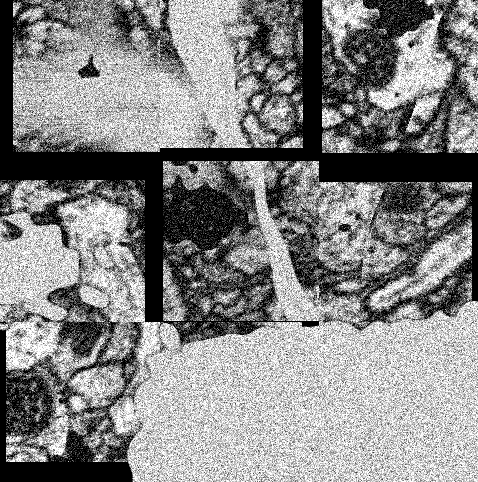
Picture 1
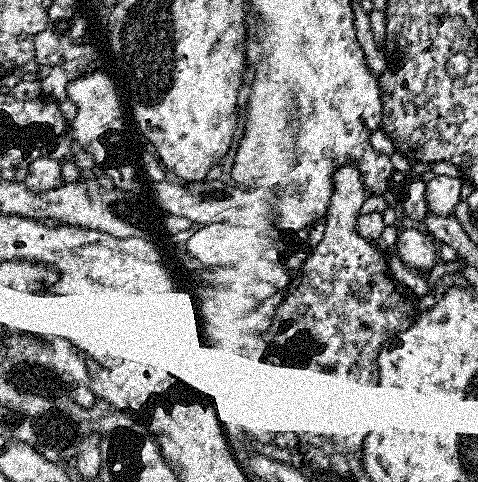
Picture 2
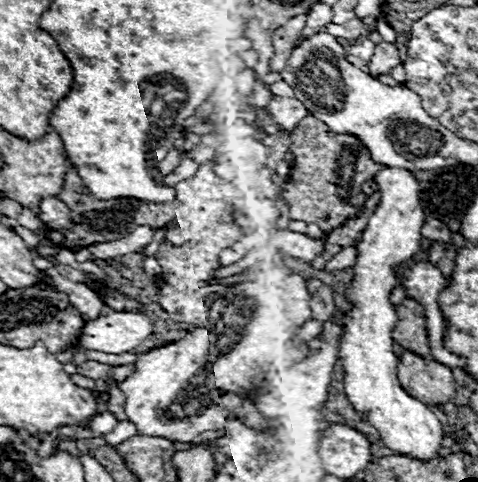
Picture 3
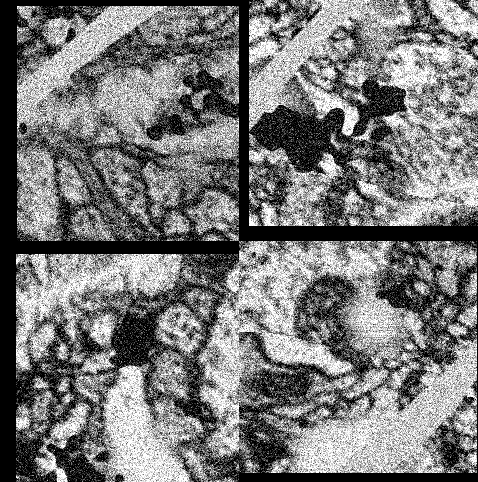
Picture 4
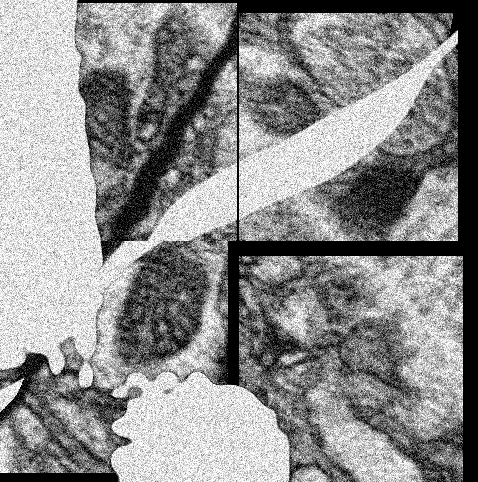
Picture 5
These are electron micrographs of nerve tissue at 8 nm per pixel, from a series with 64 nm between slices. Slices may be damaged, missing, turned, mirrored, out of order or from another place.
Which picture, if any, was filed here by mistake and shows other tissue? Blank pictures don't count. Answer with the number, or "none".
2

